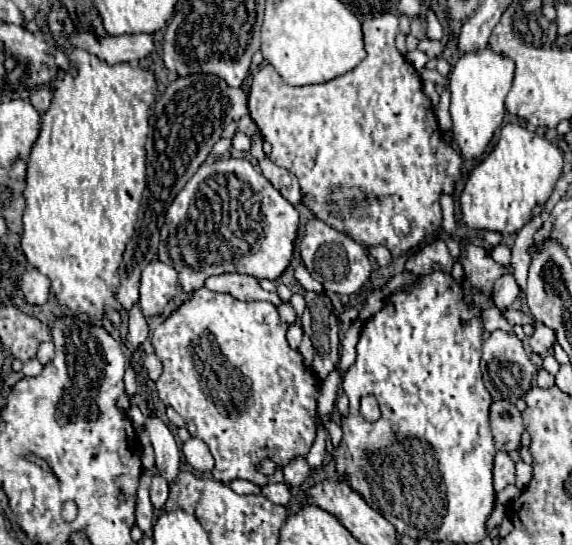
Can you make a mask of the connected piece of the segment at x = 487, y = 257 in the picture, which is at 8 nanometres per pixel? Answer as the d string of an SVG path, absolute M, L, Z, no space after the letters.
M473 243L463 245L463 255L461 255L459 263L463 265L463 271L467 277L465 285L473 285L473 289L481 289L481 293L485 293L485 297L493 291L493 283L501 275L513 273L513 265L509 265L509 267L499 265L487 249L473 245Z

